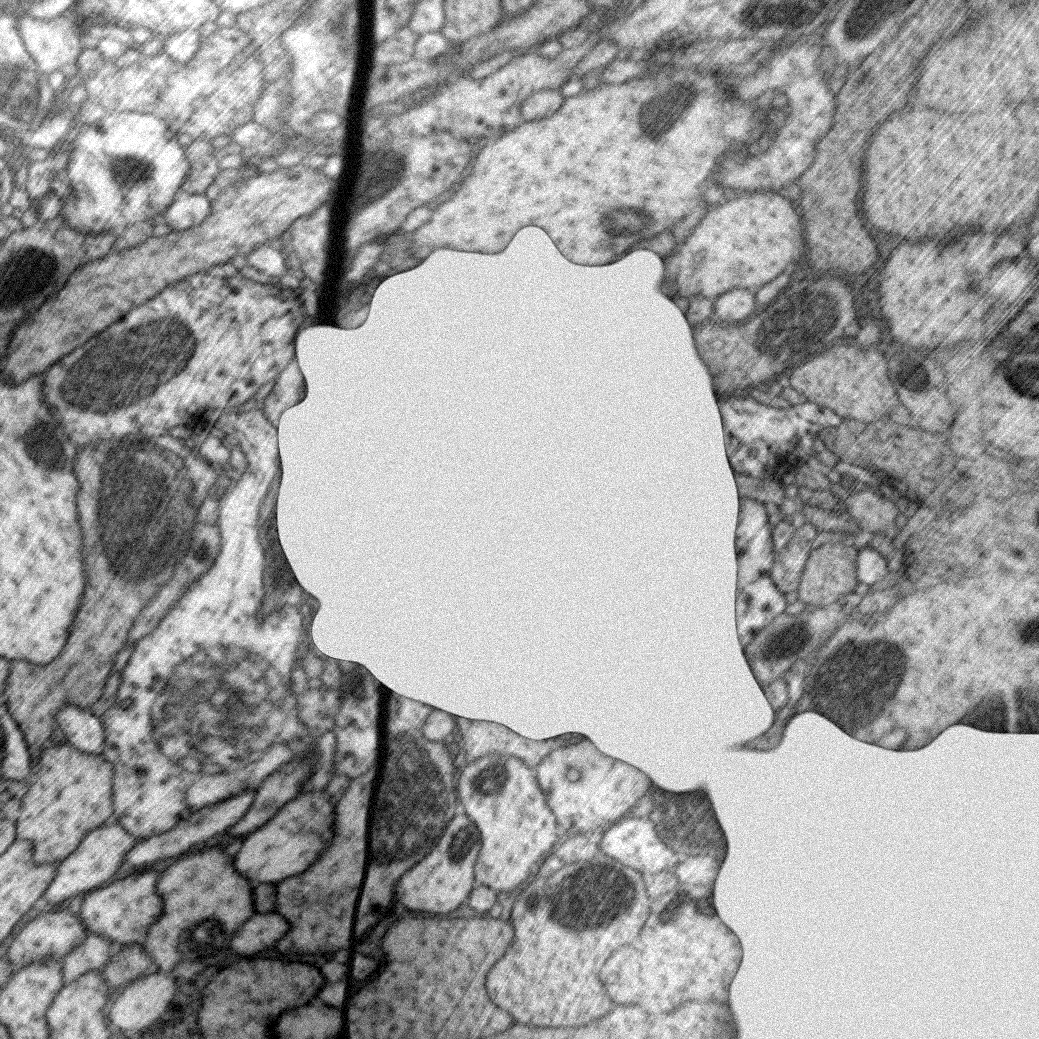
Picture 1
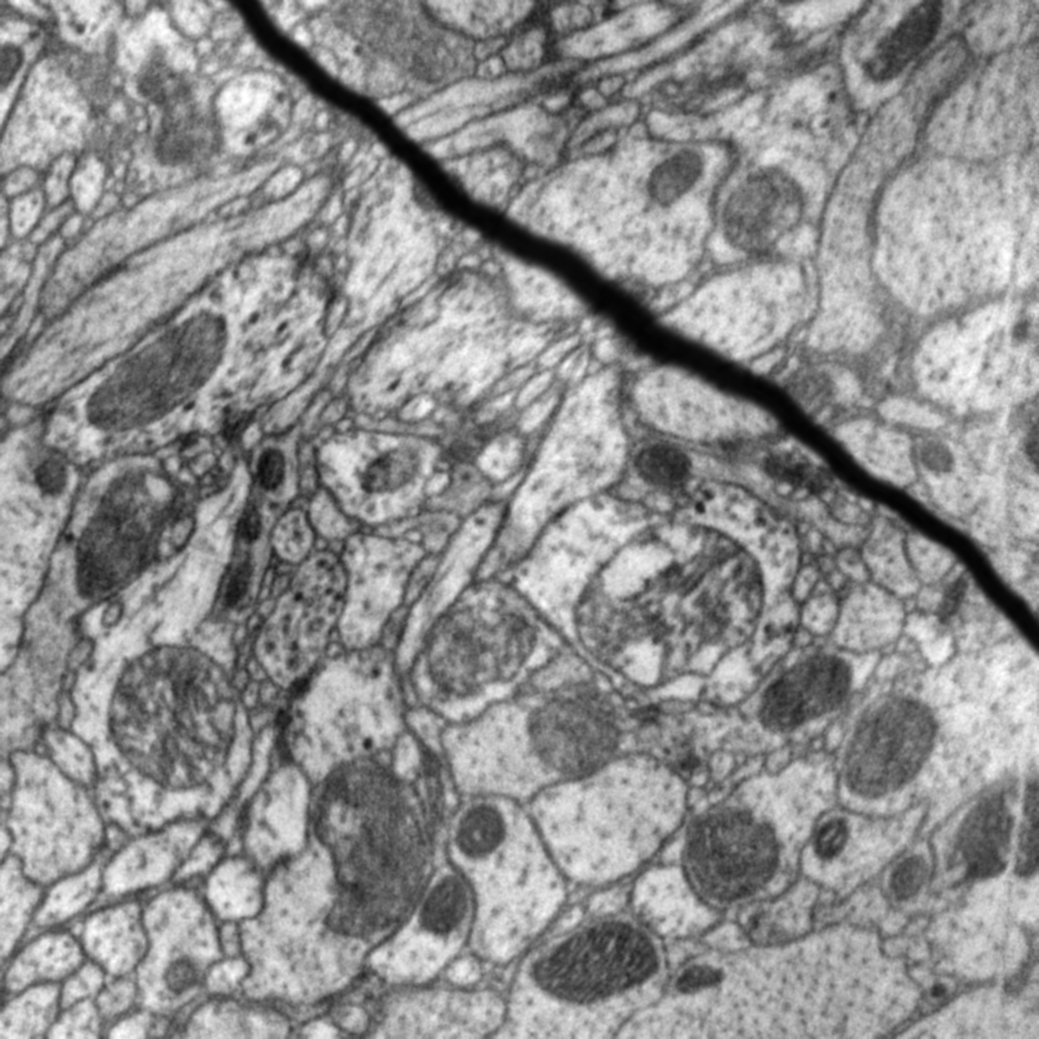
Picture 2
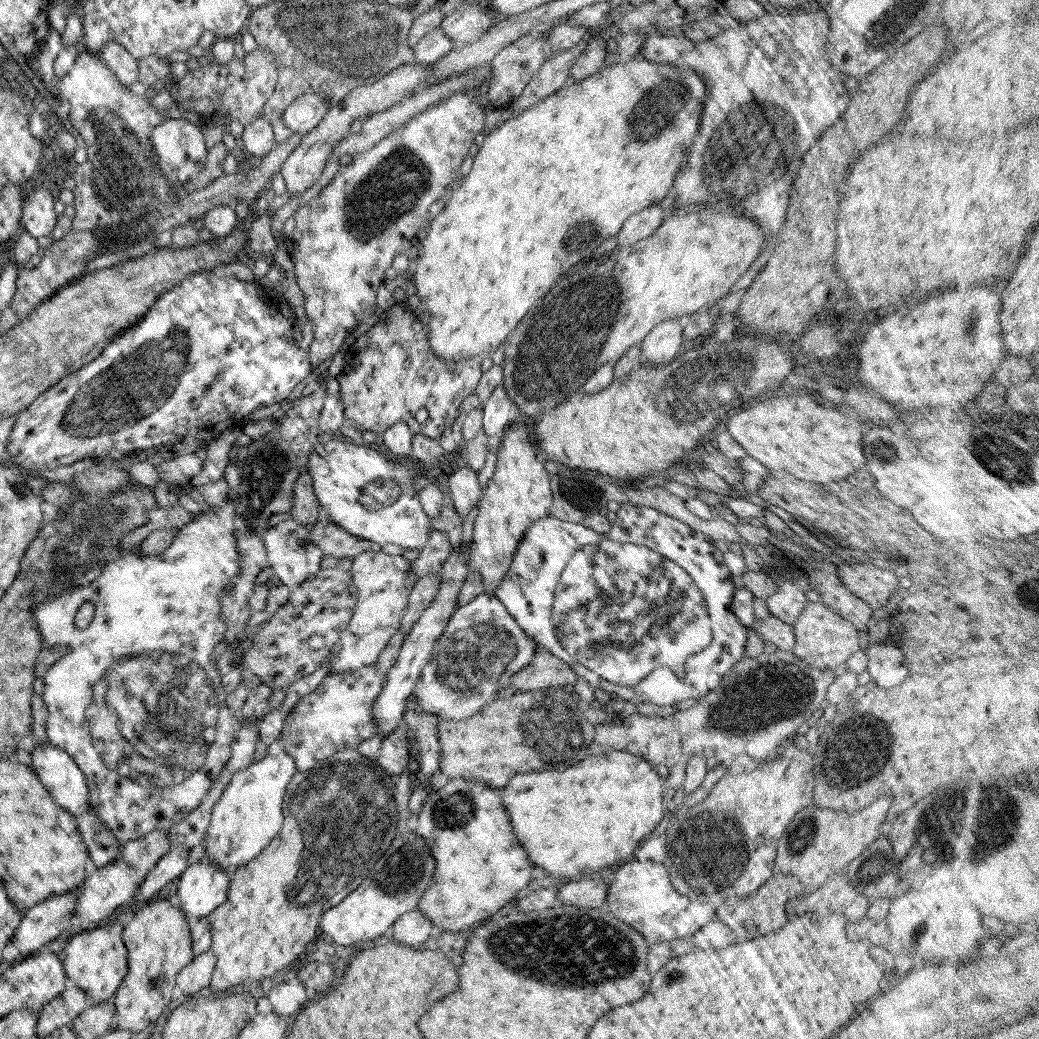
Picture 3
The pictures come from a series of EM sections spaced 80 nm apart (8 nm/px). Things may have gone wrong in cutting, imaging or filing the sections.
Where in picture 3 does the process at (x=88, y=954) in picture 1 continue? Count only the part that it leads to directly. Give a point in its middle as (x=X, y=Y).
(x=72, y=1003)

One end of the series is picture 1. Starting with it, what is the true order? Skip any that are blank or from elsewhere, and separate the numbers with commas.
1, 2, 3

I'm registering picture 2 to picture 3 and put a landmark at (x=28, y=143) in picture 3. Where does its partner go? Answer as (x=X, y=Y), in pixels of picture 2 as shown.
(x=86, y=118)

